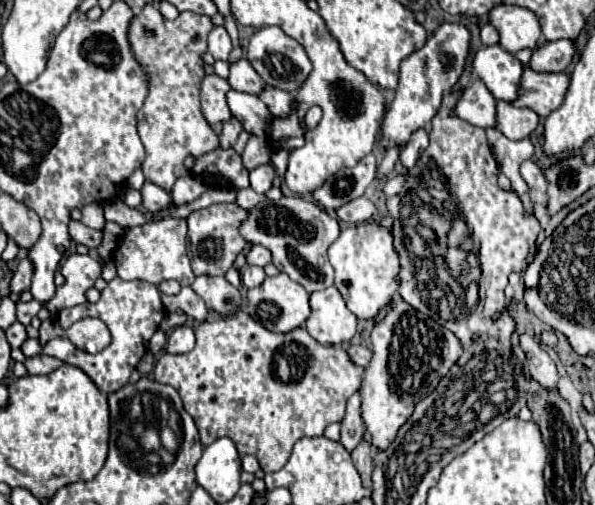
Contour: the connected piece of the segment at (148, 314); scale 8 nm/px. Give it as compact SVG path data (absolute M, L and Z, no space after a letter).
M116 276L114 280L110 280L106 284L106 288L102 290L102 296L100 296L98 302L94 302L94 304L92 302L84 302L84 304L66 308L66 310L58 312L58 322L66 330L74 322L78 322L80 318L86 318L86 316L98 318L98 320L102 320L108 326L108 330L112 334L110 346L106 346L98 354L88 354L84 350L78 350L68 338L54 338L54 340L50 340L44 346L42 354L54 356L54 358L58 358L58 360L62 360L66 364L72 364L72 366L84 370L102 392L106 392L106 394L116 392L118 388L122 388L128 382L128 378L130 378L132 370L136 368L138 360L148 350L148 340L152 338L152 334L156 332L156 328L164 320L162 294L150 282L144 282L144 280L126 282L126 280Z

